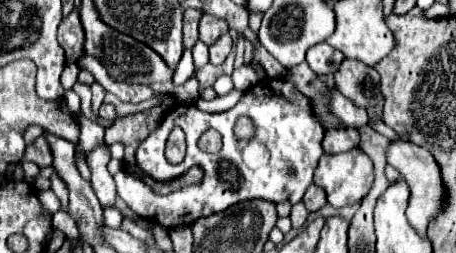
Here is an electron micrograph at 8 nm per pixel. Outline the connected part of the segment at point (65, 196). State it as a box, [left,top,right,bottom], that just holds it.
[50,172,69,211]

